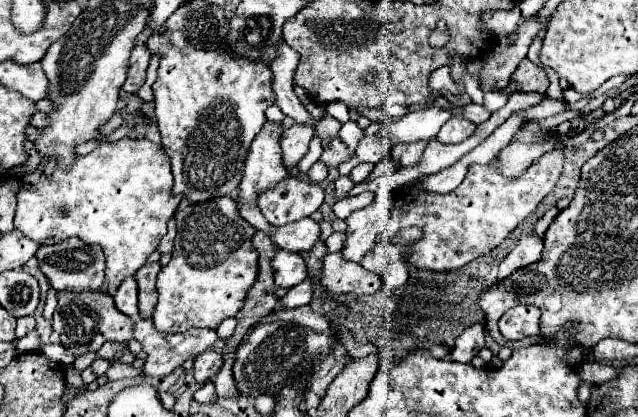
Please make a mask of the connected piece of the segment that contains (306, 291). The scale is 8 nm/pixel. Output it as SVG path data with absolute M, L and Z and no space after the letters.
M304 280L304 284L298 284L296 288L290 288L286 292L286 296L280 298L280 306L282 308L298 308L298 306L306 306L310 304L312 298L312 280Z

